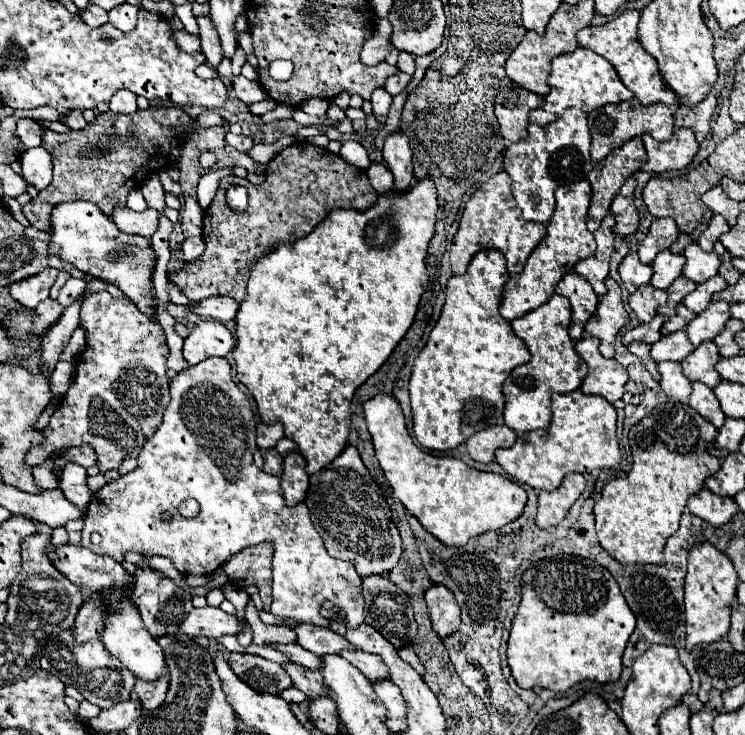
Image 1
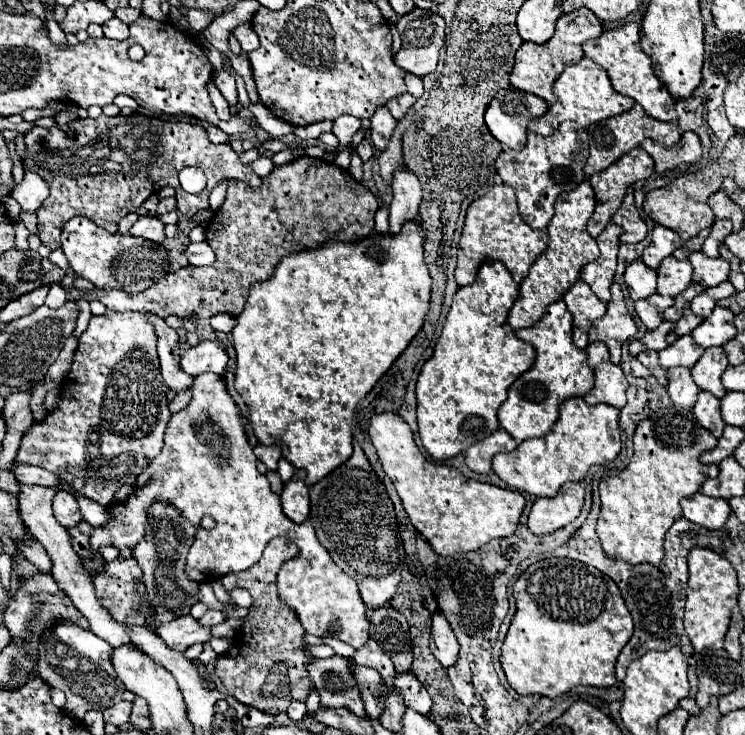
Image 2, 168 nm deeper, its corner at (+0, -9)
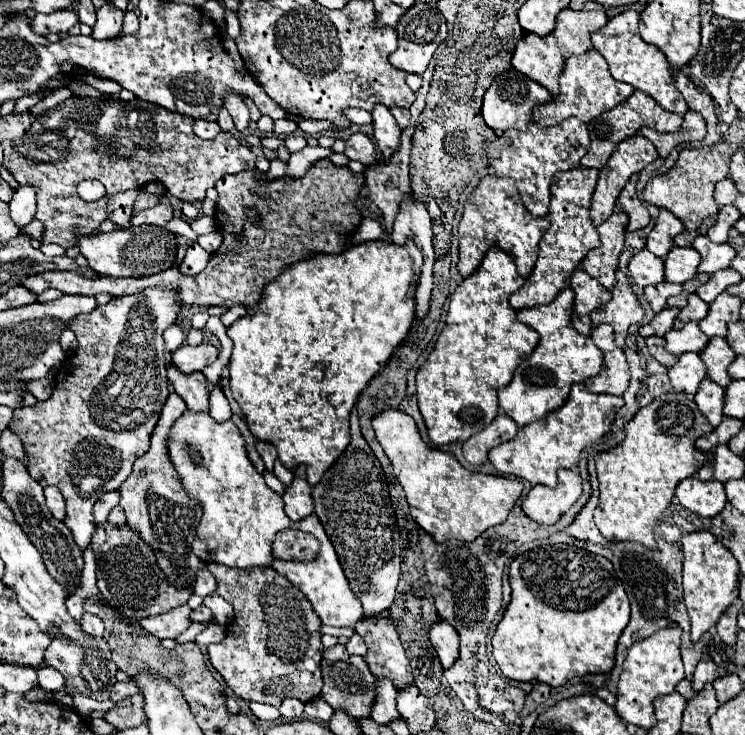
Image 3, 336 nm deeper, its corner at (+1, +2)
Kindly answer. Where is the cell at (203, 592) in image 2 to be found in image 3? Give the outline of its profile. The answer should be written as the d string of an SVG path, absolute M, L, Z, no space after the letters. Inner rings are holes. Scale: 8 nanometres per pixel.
M210 593L208 597L204 597L204 605L214 613L214 619L218 621L218 625L226 627L232 623L234 609L232 609L232 605L228 605L228 601L220 599L218 593Z

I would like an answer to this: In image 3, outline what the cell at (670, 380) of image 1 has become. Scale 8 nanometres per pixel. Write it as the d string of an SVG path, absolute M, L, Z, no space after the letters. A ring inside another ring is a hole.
M698 353L680 355L678 363L670 369L670 383L678 393L694 395L704 377L706 377L706 365Z

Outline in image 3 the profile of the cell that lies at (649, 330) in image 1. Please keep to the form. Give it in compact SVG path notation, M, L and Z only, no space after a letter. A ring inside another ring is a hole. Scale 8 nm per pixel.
M666 307L664 311L656 313L654 319L652 319L648 325L640 327L640 335L642 335L642 337L650 337L650 335L660 335L660 337L664 337L664 335L674 327L674 319L678 317L678 313L680 313L680 309L676 309L676 307Z

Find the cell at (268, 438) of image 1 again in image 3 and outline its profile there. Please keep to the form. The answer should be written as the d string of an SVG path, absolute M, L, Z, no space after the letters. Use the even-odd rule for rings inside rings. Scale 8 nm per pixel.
M258 441L258 443L256 443L256 451L258 451L258 455L262 457L262 461L264 461L264 465L266 465L266 471L272 471L272 465L274 465L274 461L276 461L276 447L270 445L270 443Z

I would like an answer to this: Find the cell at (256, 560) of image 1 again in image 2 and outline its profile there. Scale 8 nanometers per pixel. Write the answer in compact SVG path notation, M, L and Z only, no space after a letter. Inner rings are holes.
M273 538L261 560L253 564L251 568L237 572L237 574L227 574L221 578L225 590L235 590L235 588L245 588L253 596L253 606L249 608L249 614L245 618L243 628L239 630L234 638L234 644L239 649L237 658L217 658L215 674L221 678L225 684L227 692L233 694L237 700L241 700L247 706L253 706L261 712L287 712L291 700L307 700L309 690L313 688L313 682L309 680L305 672L305 664L309 662L309 656L303 654L305 642L303 634L305 630L301 628L299 620L295 618L293 610L283 606L277 598L277 588L275 588L275 576L279 566L293 558L297 554L297 546L291 540L285 538Z

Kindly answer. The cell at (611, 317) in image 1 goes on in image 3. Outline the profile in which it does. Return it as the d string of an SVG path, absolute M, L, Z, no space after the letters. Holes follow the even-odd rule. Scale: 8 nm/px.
M616 271L616 279L618 279L618 283L612 291L610 303L604 305L602 309L596 309L590 317L592 317L594 325L598 325L598 323L612 325L616 331L616 345L624 347L628 327L644 319L644 309L636 297L636 293L632 291L628 277L622 271Z

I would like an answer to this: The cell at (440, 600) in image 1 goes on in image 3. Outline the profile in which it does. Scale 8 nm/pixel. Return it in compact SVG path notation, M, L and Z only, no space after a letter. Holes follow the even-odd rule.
M446 621L436 623L430 629L430 643L438 653L438 659L444 669L450 669L458 659L458 633Z

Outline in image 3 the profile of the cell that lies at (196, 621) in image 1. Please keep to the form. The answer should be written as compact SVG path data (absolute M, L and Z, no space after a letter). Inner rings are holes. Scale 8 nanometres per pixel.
M182 605L176 607L164 615L156 615L156 617L144 617L140 621L140 625L154 637L158 639L176 639L182 631L188 629L190 621L190 607Z

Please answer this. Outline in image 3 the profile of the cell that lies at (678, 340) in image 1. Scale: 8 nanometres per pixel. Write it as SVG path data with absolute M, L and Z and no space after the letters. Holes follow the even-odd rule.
M686 323L680 331L672 329L666 333L666 349L674 355L682 355L688 351L700 353L708 345L708 337L700 333L698 323Z

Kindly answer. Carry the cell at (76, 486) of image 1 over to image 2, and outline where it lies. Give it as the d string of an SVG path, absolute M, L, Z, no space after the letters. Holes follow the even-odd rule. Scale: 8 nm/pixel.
M59 490L55 494L55 500L53 500L53 512L55 512L55 518L65 526L65 528L71 528L75 526L79 520L81 520L81 512L79 512L79 504L77 504L77 498L65 490Z

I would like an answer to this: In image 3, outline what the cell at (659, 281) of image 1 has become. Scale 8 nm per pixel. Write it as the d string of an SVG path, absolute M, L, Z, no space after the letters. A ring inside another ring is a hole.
M674 247L666 257L666 281L684 283L698 273L700 253L694 247Z

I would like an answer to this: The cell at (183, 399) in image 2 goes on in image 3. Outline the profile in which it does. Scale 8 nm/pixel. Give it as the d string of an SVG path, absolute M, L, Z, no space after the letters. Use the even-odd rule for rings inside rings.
M170 393L166 399L158 423L150 437L150 449L138 457L132 465L130 477L120 487L120 507L126 511L128 525L138 531L140 539L146 541L158 557L160 569L176 585L194 585L196 571L204 567L200 559L192 553L192 541L196 535L196 525L202 517L202 505L194 501L182 487L182 479L172 465L168 451L168 437L174 421L186 411L184 401Z

